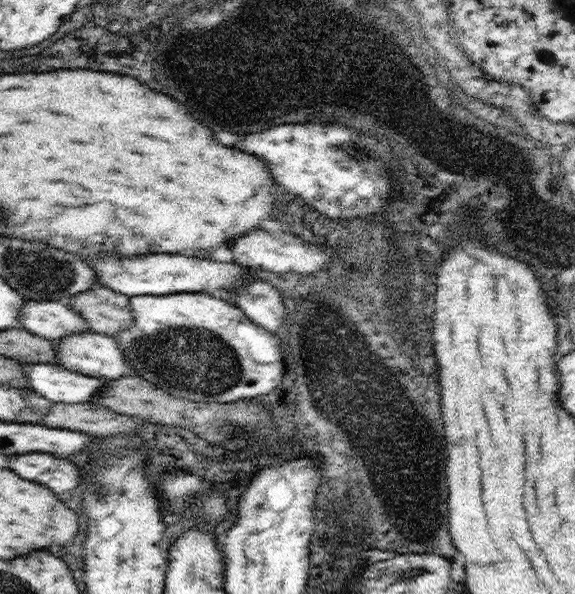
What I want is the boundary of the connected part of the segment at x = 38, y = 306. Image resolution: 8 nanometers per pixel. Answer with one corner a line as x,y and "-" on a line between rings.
27,300
19,320
20,328
54,342
89,330
87,321
67,301

